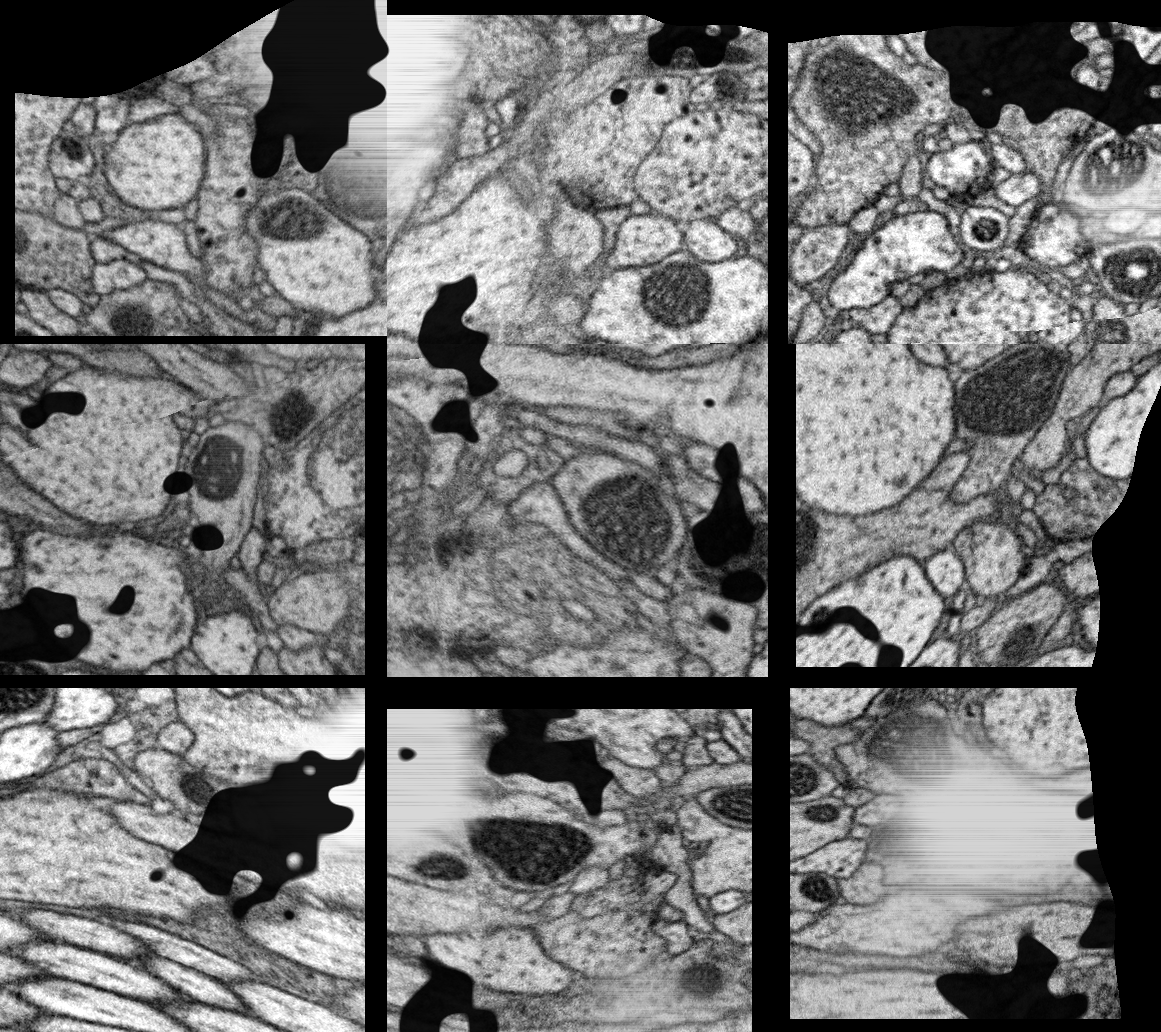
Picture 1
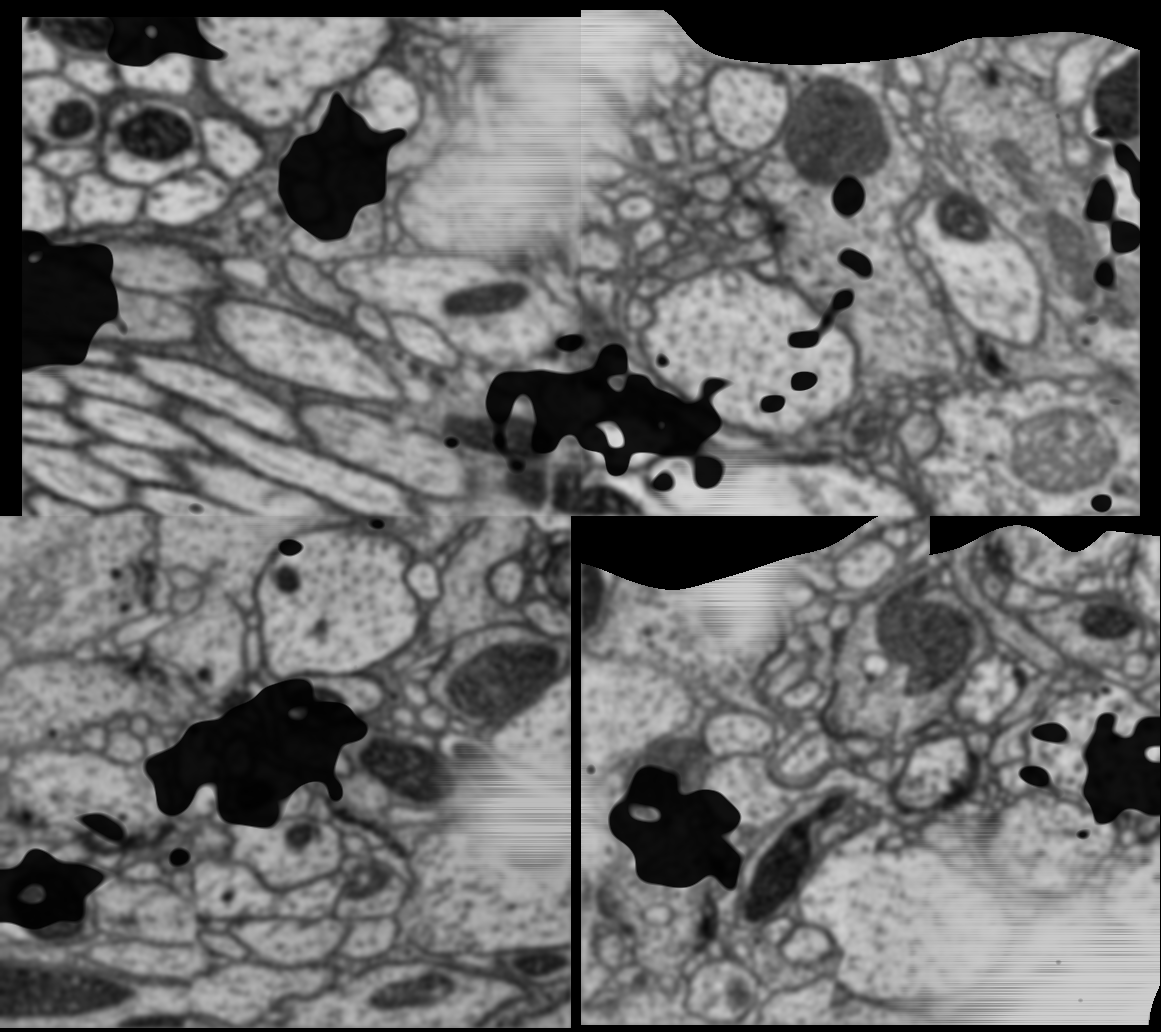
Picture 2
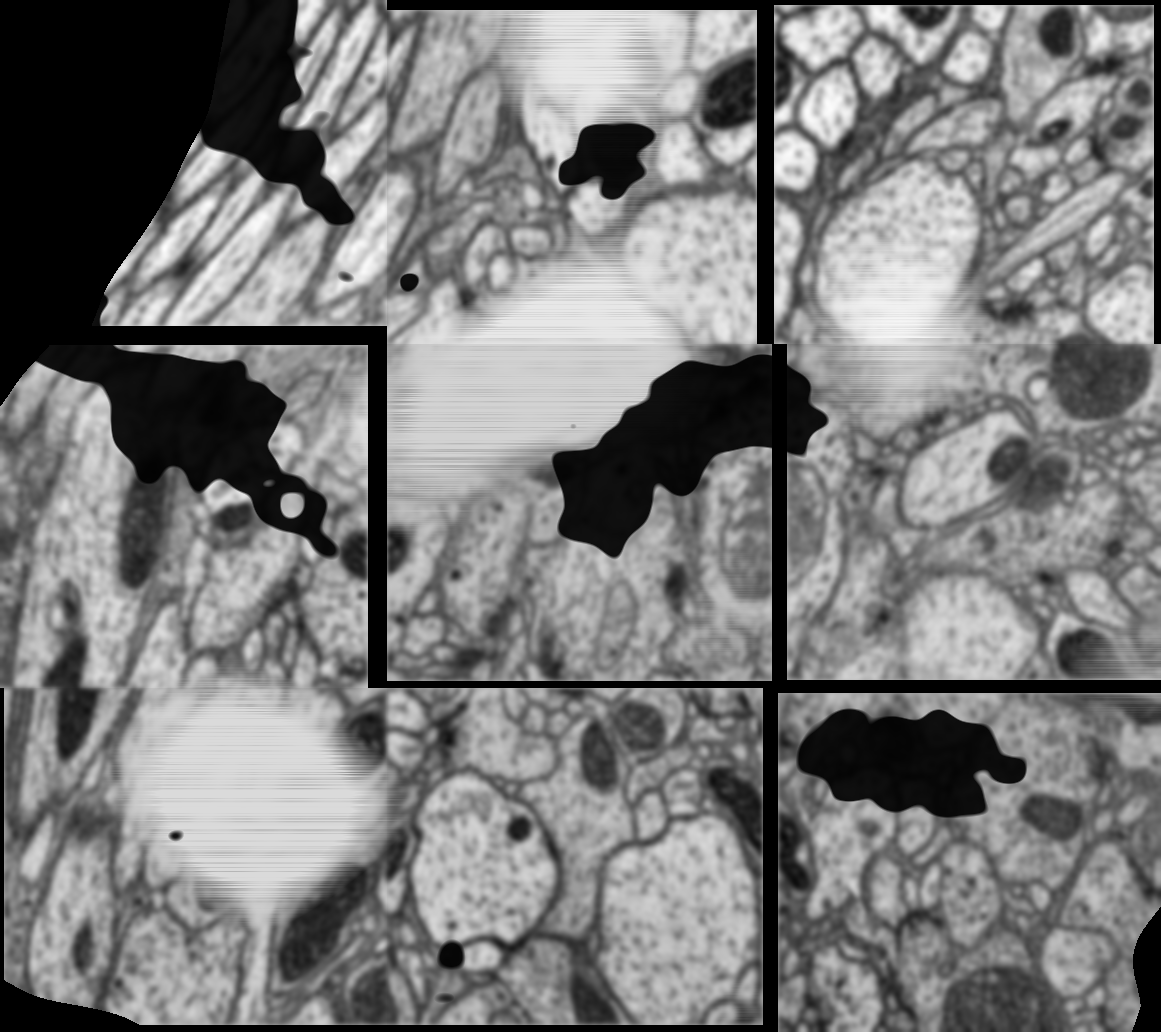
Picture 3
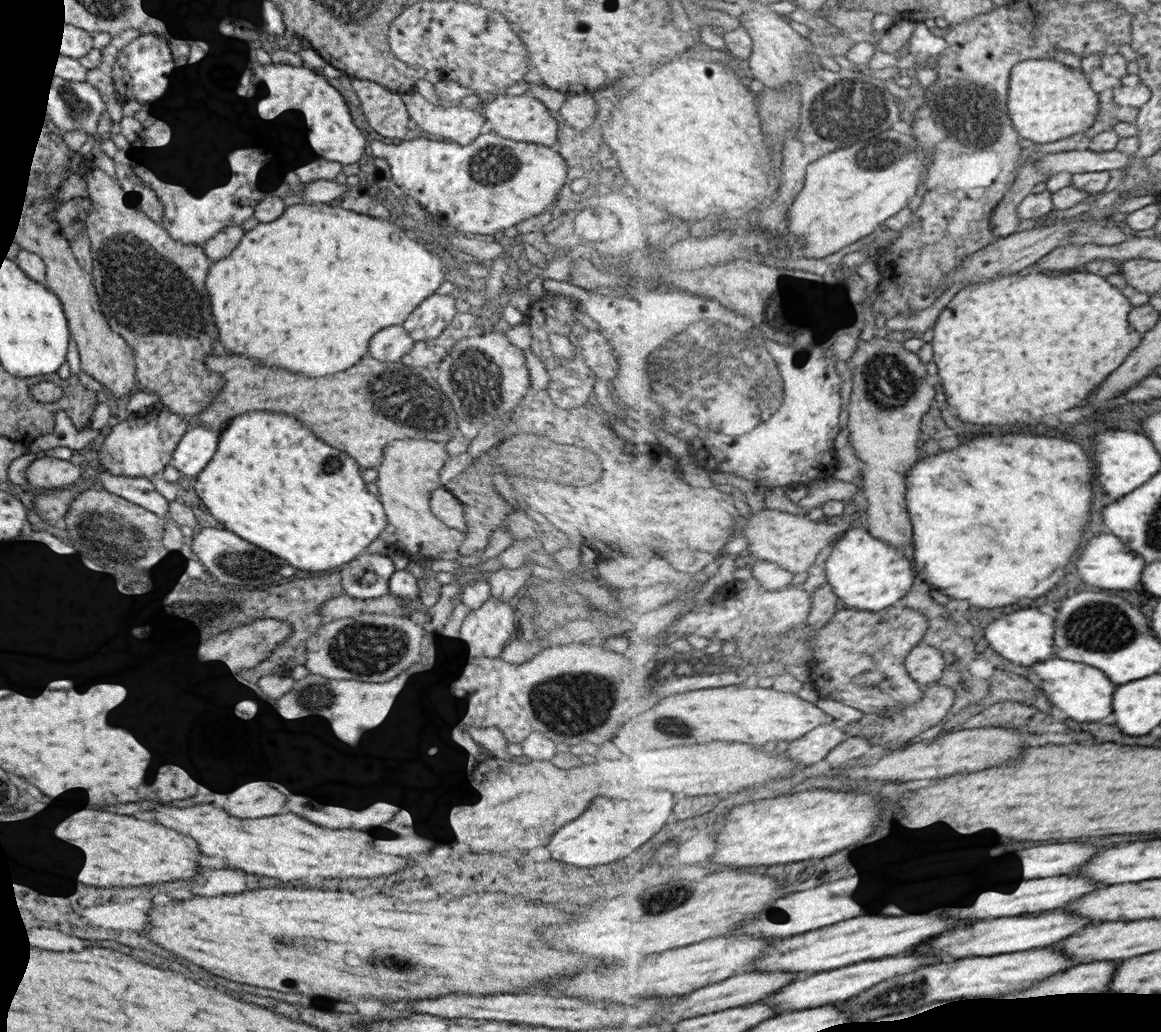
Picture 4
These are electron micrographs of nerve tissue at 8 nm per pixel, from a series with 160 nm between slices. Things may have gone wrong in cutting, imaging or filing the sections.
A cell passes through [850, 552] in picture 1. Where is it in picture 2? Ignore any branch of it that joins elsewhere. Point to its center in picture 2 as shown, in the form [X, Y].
[227, 517]

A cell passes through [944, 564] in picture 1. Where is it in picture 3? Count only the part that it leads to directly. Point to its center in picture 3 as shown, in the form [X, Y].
[478, 957]

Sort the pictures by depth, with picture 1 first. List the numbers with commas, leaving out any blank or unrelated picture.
1, 4, 3, 2

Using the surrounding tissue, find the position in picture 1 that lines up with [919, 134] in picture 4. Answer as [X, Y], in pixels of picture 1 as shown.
[283, 206]

